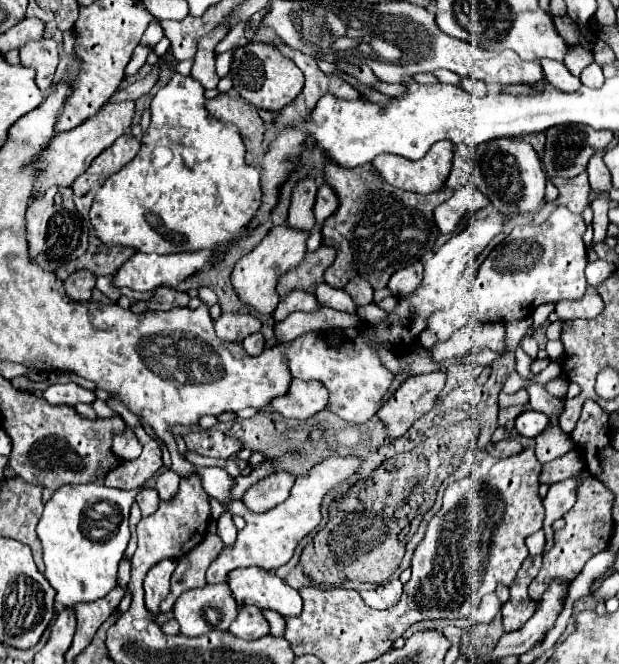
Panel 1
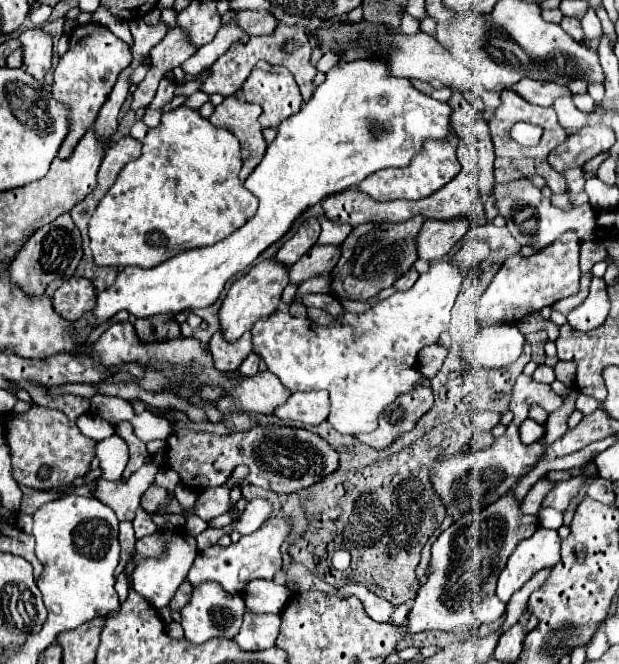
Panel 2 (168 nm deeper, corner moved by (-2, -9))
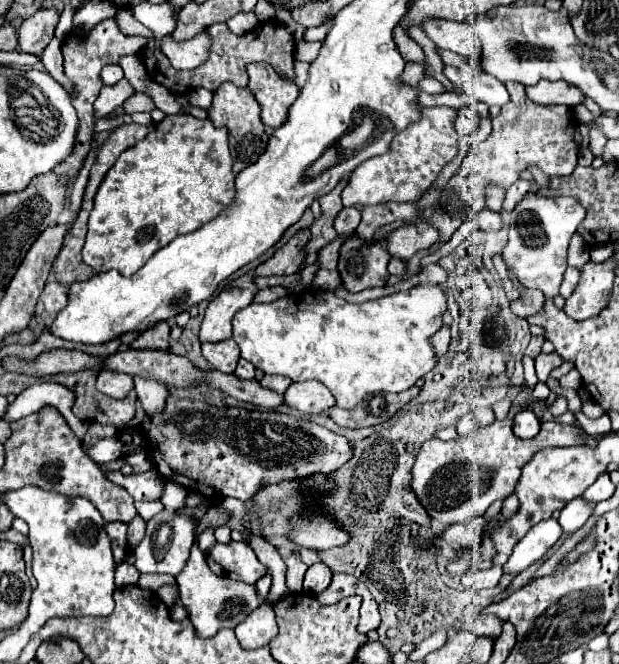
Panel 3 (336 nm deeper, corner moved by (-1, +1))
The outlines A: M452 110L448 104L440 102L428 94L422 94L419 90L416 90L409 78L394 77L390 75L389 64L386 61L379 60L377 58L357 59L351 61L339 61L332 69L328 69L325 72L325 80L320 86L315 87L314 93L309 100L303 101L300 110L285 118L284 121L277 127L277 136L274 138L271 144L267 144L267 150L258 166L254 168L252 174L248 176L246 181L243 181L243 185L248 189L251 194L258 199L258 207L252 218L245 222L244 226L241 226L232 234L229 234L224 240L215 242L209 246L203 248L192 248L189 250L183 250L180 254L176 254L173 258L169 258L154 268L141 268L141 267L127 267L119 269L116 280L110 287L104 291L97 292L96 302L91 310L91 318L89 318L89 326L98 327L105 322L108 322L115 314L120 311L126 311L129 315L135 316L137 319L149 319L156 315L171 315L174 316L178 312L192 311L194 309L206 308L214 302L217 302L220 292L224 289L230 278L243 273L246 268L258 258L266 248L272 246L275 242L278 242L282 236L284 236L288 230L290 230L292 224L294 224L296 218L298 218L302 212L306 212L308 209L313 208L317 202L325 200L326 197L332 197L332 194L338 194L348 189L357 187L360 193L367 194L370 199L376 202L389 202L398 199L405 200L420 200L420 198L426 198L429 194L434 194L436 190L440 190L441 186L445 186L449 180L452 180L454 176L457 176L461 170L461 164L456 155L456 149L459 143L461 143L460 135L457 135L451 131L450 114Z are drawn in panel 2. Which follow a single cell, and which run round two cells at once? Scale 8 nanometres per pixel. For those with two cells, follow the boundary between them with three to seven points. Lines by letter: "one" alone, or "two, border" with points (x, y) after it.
A: two, border (450, 130), (441, 139), (429, 138), (406, 165), (379, 169), (370, 173), (356, 186)

